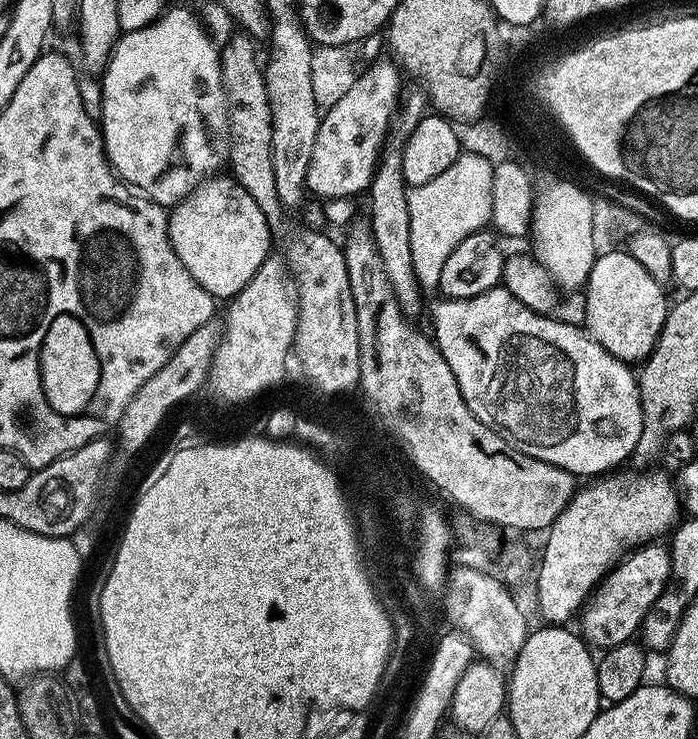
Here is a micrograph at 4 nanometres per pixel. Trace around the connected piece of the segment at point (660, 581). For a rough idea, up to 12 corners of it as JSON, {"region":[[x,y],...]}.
{"region":[[667,543],[629,551],[579,613],[596,650],[629,643],[669,587]]}

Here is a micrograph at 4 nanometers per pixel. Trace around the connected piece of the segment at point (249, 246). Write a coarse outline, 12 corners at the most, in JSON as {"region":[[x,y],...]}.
{"region":[[231,175],[171,209],[168,237],[213,298],[231,298],[273,233]]}

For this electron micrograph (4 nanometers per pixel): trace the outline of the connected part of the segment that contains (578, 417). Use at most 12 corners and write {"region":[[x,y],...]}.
{"region":[[497,286],[441,299],[473,414],[576,478],[635,453],[640,386]]}

